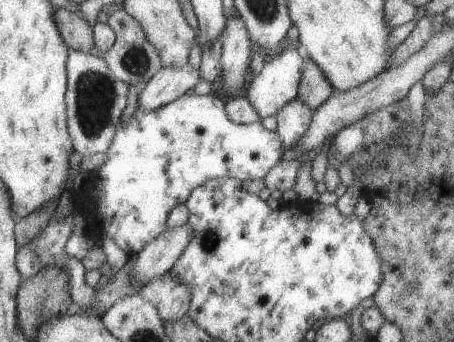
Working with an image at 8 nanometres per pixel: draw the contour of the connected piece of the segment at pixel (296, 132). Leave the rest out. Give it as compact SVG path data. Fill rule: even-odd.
M299 96L288 101L276 113L276 132L282 139L284 149L298 146L298 141L306 134L314 111Z

